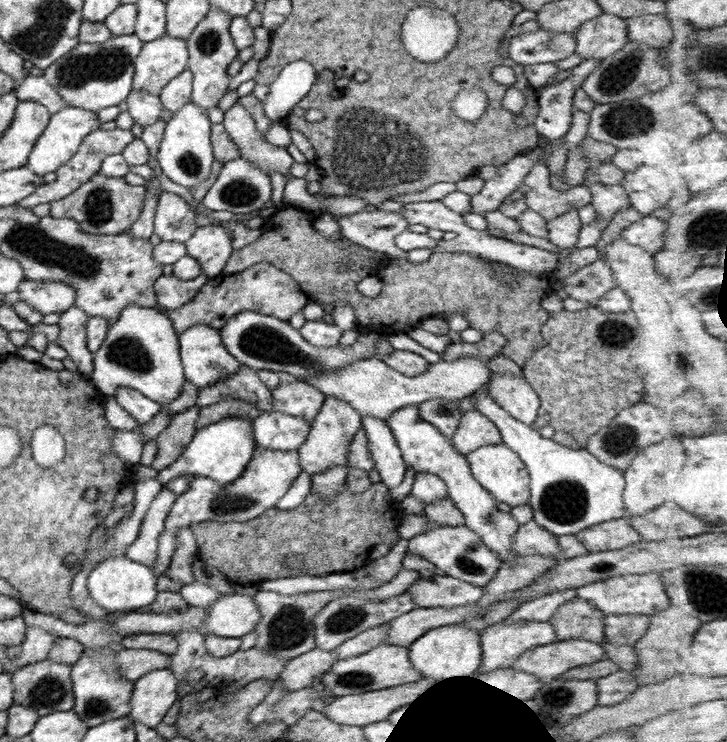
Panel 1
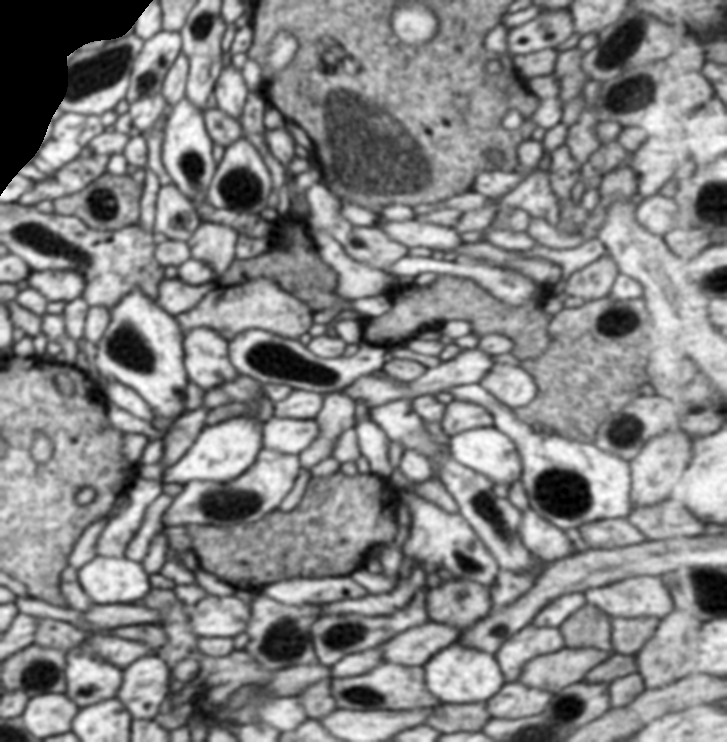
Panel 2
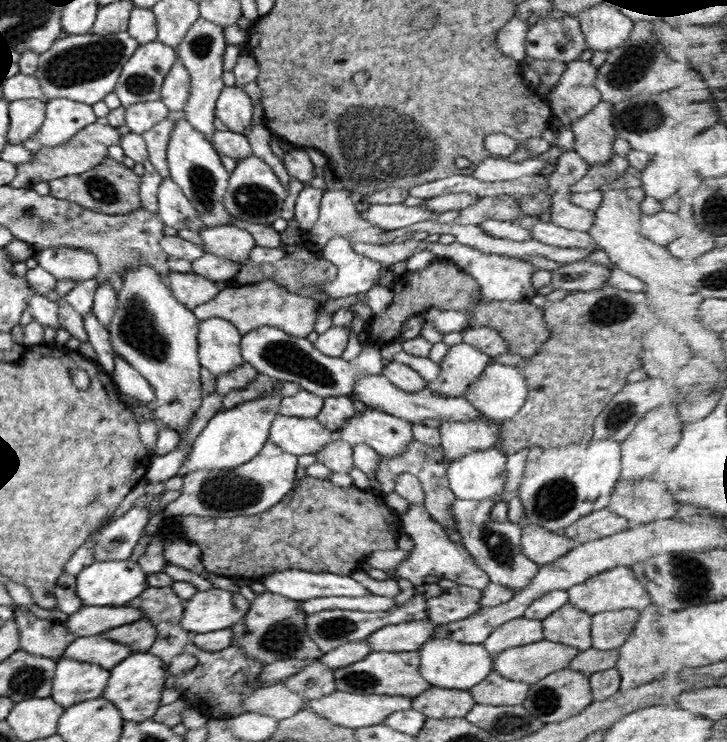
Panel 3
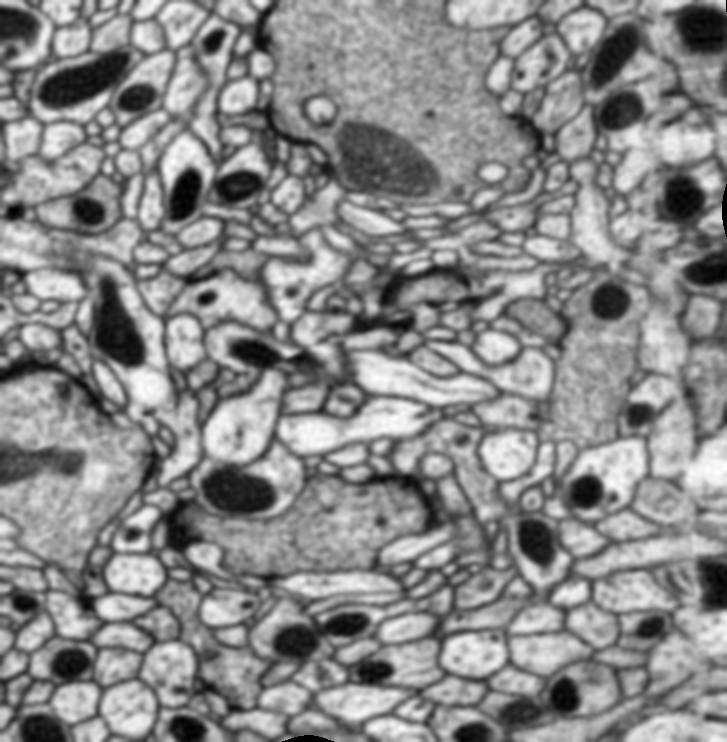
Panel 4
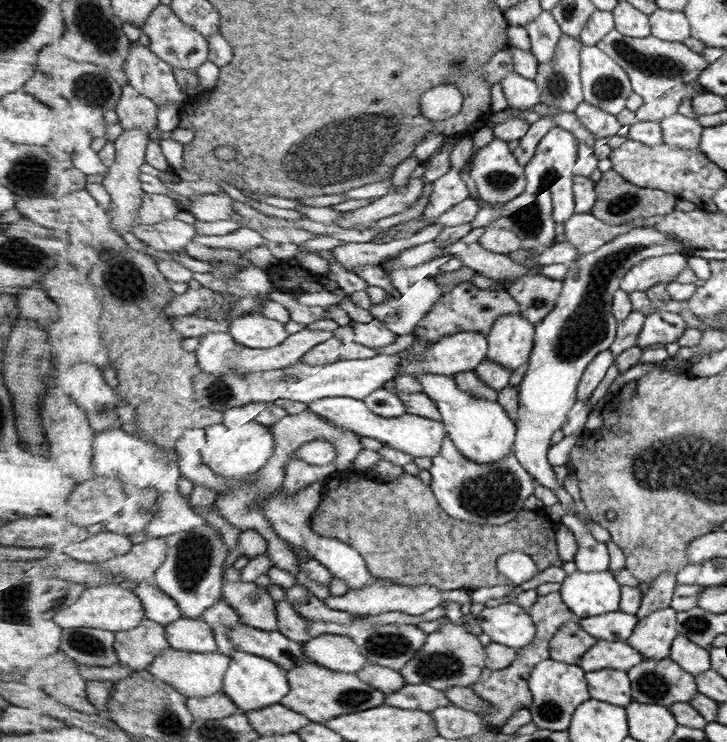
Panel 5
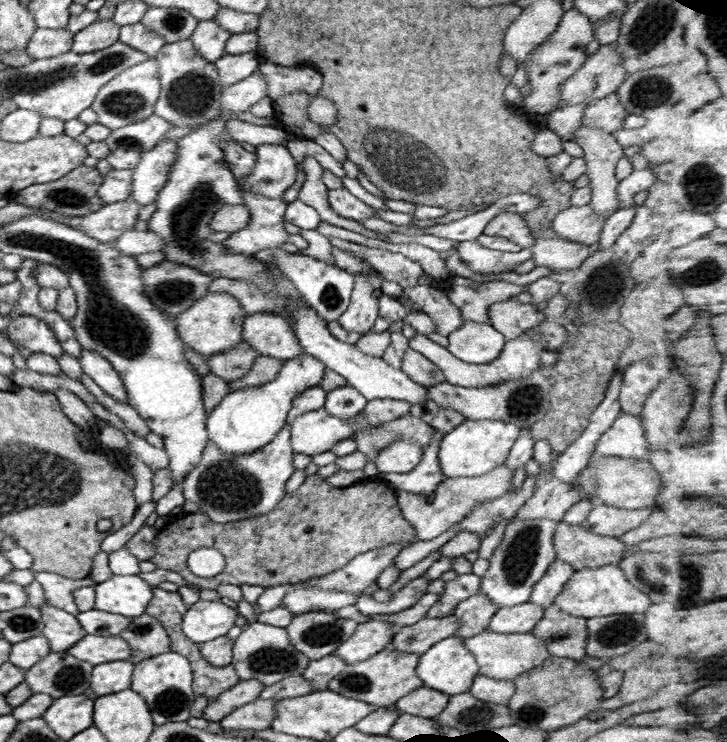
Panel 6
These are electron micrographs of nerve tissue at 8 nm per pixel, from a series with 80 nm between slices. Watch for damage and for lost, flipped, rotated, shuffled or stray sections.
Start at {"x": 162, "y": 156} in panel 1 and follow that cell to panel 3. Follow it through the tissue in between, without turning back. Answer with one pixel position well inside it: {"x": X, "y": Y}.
{"x": 196, "y": 168}

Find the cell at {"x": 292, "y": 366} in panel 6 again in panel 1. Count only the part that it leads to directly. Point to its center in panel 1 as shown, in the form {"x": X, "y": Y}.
{"x": 221, "y": 451}

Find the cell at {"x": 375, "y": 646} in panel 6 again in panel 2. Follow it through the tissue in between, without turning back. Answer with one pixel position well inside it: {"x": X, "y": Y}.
{"x": 415, "y": 648}

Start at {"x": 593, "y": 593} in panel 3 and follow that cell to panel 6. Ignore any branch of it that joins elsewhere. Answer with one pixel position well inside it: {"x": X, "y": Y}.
{"x": 595, "y": 592}

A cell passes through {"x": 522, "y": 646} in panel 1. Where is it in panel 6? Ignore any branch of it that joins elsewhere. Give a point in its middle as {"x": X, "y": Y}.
{"x": 521, "y": 619}

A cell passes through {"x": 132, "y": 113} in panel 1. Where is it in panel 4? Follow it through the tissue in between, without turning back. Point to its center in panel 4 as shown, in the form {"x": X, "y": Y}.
{"x": 135, "y": 136}

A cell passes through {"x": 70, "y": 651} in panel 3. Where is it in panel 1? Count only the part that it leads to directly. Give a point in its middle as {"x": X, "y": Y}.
{"x": 135, "y": 664}

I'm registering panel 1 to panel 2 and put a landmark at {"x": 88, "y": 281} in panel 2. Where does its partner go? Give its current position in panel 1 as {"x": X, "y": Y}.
{"x": 85, "y": 288}

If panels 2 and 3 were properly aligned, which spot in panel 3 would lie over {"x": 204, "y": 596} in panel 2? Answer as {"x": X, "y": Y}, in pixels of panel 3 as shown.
{"x": 203, "y": 590}

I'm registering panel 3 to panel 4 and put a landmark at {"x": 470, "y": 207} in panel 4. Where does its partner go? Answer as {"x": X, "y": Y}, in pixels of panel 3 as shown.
{"x": 475, "y": 185}

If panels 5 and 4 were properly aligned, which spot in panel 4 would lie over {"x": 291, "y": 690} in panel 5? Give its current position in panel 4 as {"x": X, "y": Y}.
{"x": 437, "y": 664}

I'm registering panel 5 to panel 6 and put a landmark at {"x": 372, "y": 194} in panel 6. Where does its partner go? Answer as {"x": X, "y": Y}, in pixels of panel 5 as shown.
{"x": 377, "y": 189}

